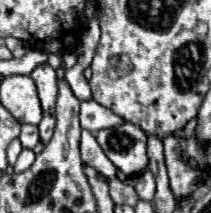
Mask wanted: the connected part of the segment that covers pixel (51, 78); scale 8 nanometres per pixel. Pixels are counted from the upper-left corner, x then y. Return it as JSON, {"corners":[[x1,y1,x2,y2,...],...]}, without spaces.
{"corners":[[45,63,45,65,37,67,31,73,31,79,37,85,43,113,53,115,55,113,55,101,57,101,57,75,55,75,55,69,49,63]]}

